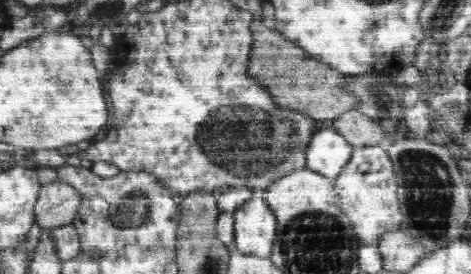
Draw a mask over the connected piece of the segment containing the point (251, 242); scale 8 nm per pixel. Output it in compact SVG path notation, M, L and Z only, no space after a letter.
M260 193L253 196L234 212L234 249L241 253L253 253L261 258L270 258L277 234L275 213Z

